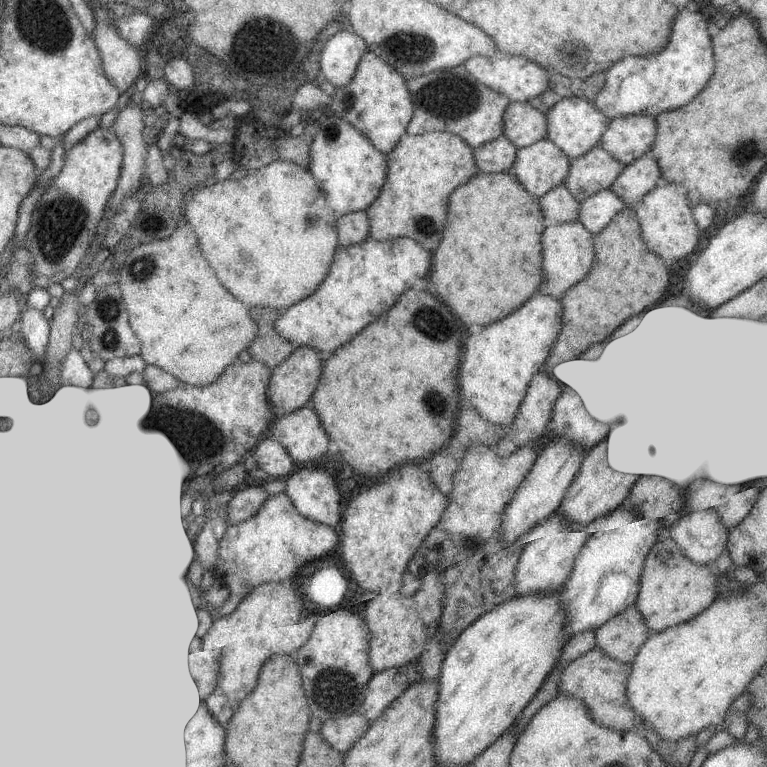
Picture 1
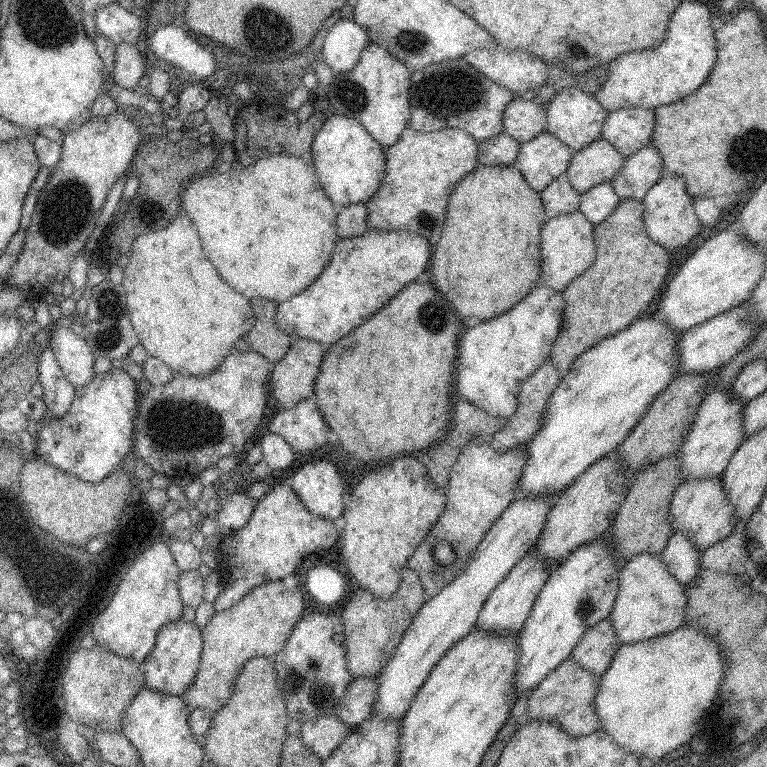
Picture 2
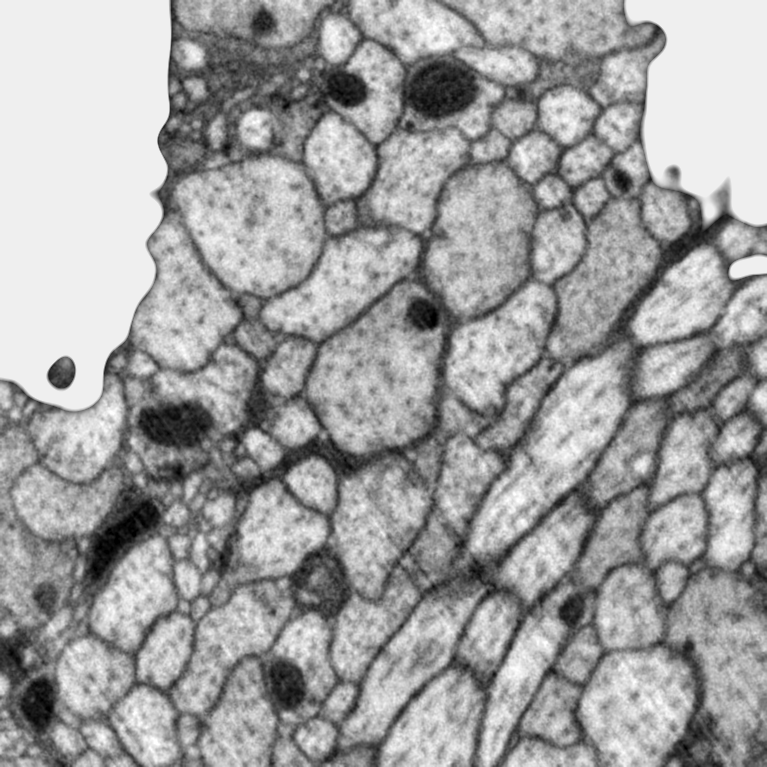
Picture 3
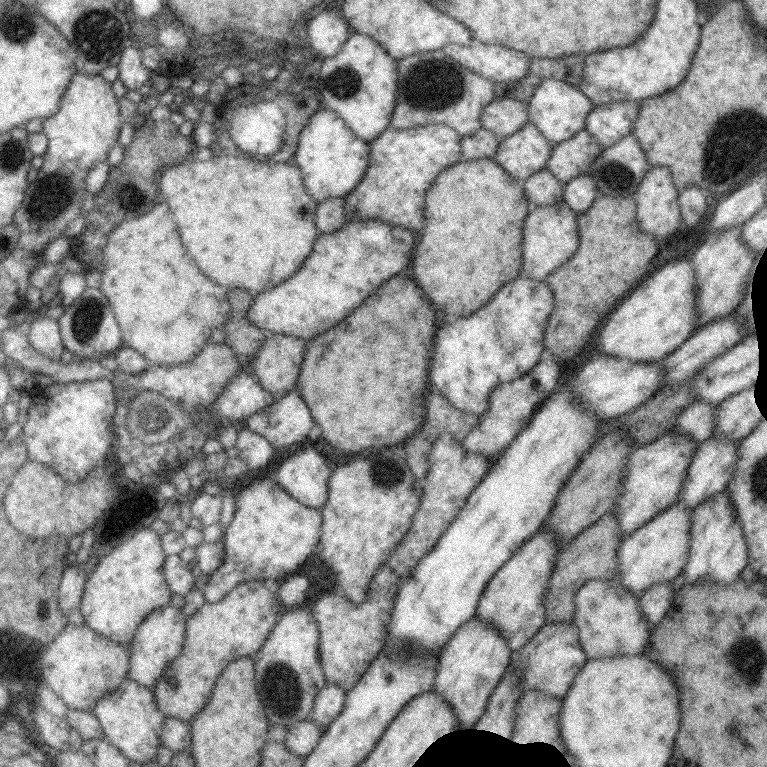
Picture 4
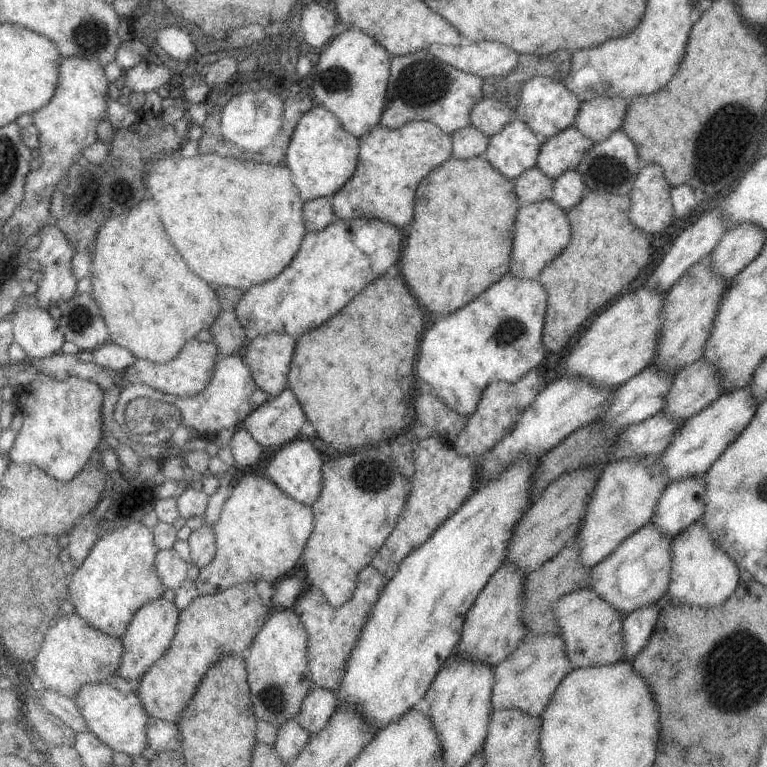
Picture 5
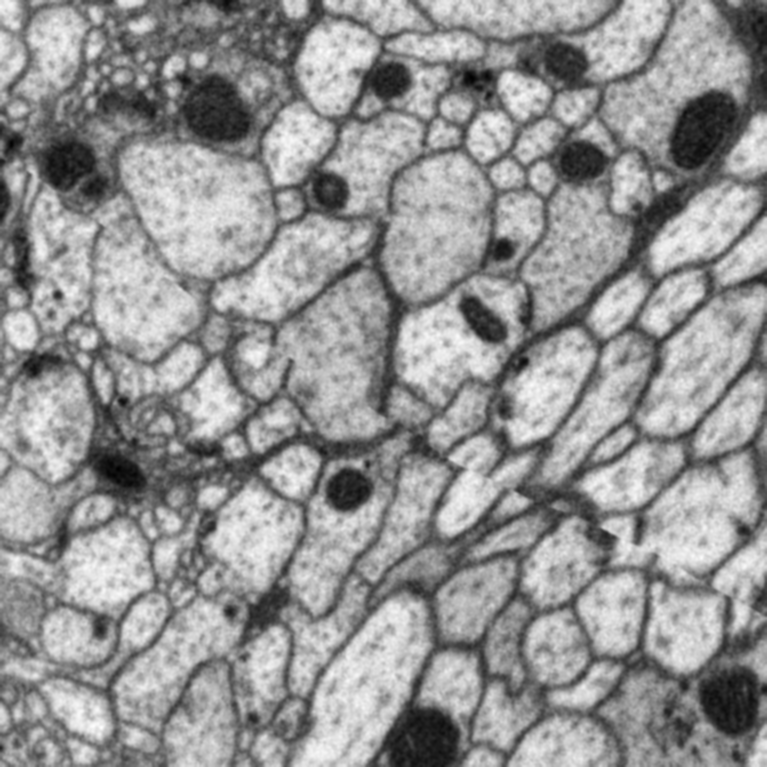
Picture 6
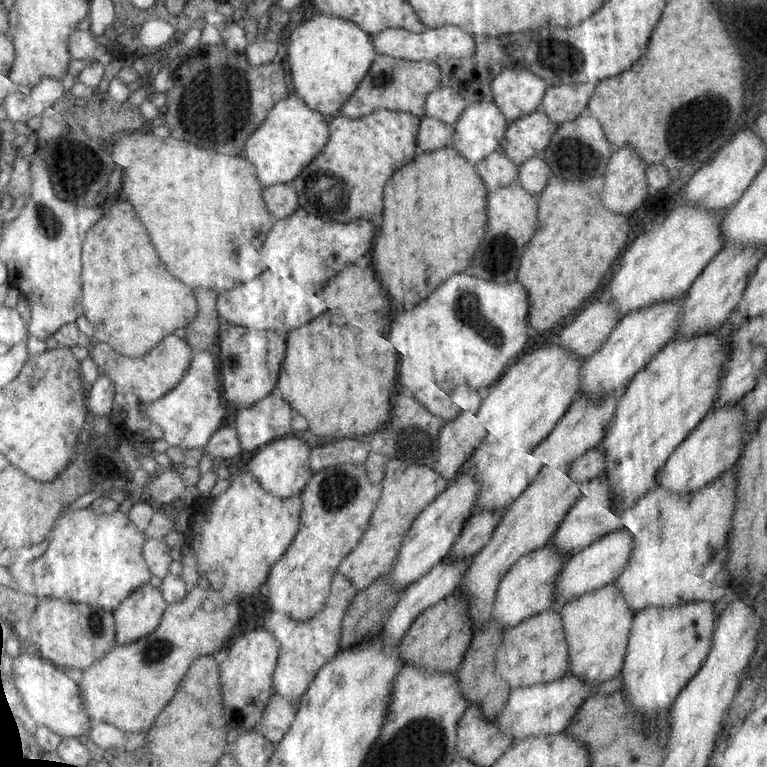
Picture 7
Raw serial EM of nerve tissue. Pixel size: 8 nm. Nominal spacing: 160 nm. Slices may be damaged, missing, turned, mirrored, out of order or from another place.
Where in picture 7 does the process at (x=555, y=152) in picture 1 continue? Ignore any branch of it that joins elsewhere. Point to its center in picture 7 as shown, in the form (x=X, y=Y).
(x=481, y=128)

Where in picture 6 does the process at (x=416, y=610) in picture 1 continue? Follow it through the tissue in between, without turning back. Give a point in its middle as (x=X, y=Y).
(x=315, y=641)

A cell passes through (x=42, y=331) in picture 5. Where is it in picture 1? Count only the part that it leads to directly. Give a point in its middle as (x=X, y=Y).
(x=75, y=379)

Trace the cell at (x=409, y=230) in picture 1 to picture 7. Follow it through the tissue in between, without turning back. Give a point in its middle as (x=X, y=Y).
(x=344, y=183)

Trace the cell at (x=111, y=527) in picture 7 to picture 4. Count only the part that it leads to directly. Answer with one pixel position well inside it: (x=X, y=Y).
(x=130, y=583)

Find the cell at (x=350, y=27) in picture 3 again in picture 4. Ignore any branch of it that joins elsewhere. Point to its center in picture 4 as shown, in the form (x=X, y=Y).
(x=327, y=33)

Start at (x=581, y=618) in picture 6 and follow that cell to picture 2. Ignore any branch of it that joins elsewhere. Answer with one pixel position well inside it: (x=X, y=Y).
(x=699, y=507)

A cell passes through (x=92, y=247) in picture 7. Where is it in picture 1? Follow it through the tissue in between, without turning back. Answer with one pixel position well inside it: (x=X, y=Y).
(x=187, y=323)

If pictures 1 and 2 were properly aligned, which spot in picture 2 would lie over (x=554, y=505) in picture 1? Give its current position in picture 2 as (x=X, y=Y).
(x=564, y=502)

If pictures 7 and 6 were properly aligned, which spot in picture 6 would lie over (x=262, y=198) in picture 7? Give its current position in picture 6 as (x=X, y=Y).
(x=260, y=197)

